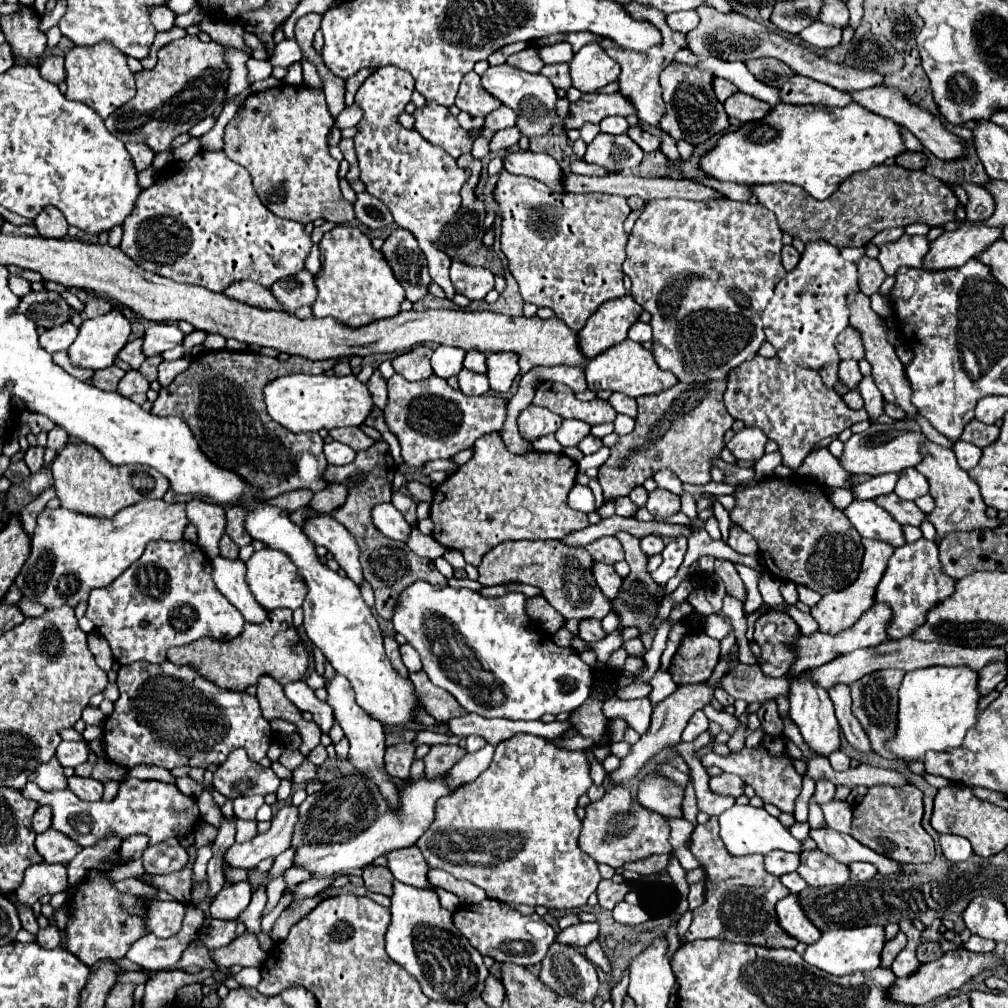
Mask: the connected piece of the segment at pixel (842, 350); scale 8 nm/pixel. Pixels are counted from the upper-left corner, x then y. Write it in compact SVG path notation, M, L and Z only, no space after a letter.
M848 326L838 338L836 338L836 350L838 356L842 360L854 358L854 360L862 360L864 358L864 346L862 346L862 338L856 330L852 330L852 326Z

